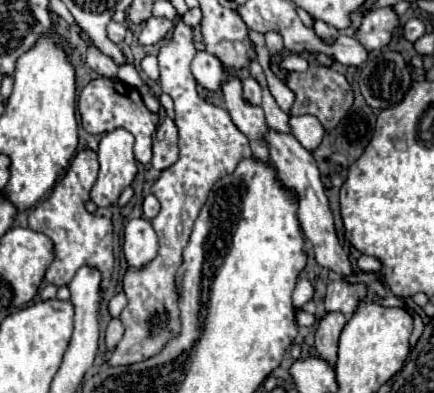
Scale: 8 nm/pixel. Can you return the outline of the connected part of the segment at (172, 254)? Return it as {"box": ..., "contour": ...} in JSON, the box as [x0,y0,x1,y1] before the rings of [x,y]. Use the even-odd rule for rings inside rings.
{"box":[108,19,254,367],"contour":[[[182,19],[176,21],[172,39],[160,47],[158,63],[160,63],[160,85],[162,91],[174,99],[176,109],[176,127],[178,127],[178,147],[180,159],[162,171],[158,181],[150,187],[150,193],[156,195],[162,209],[152,219],[152,227],[160,241],[158,255],[146,263],[142,269],[130,267],[124,275],[124,293],[128,295],[128,305],[120,313],[120,321],[124,323],[124,337],[116,345],[114,353],[108,359],[110,367],[132,365],[146,361],[174,335],[180,331],[180,311],[178,311],[178,291],[176,291],[176,271],[182,265],[182,251],[192,233],[192,225],[208,199],[210,189],[222,175],[234,173],[234,167],[242,159],[252,159],[254,153],[244,133],[236,129],[230,119],[230,113],[222,107],[210,105],[196,91],[196,81],[190,73],[190,63],[196,55],[194,33],[192,27]]]}

